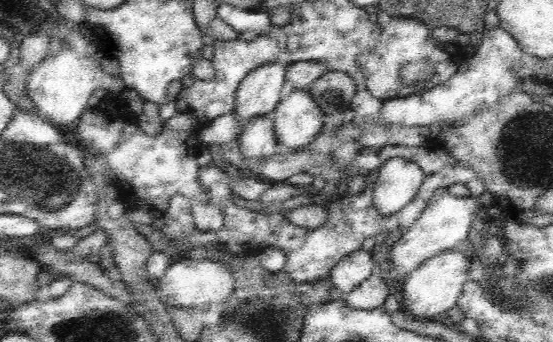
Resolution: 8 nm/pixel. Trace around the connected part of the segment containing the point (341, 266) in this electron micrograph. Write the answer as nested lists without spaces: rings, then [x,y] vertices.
[[[361,247],[344,256],[333,266],[329,278],[333,281],[333,285],[341,291],[341,294],[345,294],[369,278],[372,270],[373,253]]]

